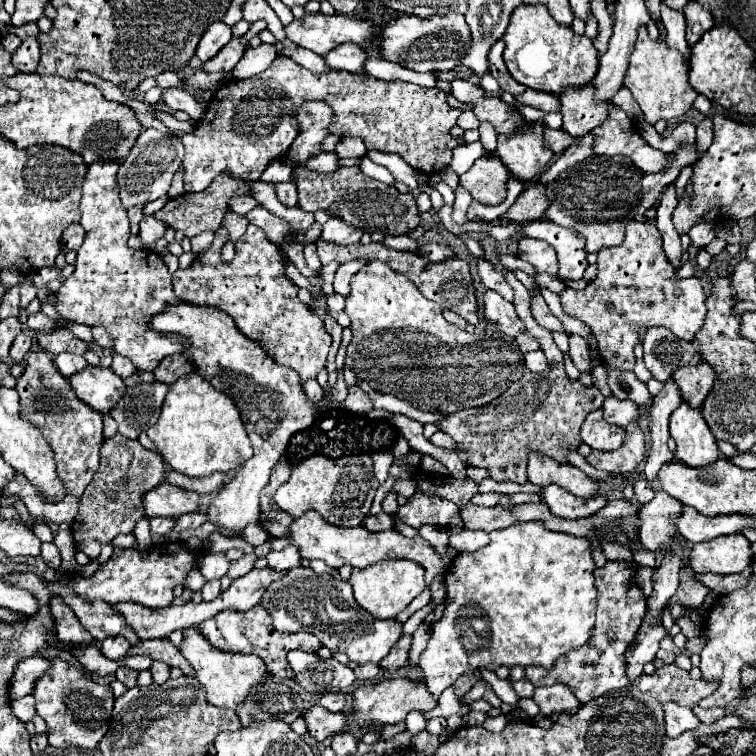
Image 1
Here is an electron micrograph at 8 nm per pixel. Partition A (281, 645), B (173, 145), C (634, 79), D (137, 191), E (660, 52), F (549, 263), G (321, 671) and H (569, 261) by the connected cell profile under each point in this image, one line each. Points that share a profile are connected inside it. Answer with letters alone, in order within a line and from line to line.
A
B D
C E
F
G
H

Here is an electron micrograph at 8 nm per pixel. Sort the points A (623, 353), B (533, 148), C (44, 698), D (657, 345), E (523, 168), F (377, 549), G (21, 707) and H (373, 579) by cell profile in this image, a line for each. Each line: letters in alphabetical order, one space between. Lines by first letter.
A
B E
C
D
F
G
H

